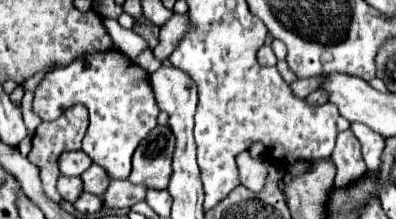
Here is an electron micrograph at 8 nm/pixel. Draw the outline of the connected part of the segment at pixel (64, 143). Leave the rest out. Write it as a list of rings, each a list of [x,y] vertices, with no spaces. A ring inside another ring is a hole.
[[[73,105],[71,109],[67,109],[57,121],[47,121],[41,123],[37,127],[37,131],[33,133],[33,149],[29,153],[29,159],[41,169],[41,181],[43,181],[43,189],[45,193],[53,199],[53,201],[63,201],[63,197],[57,191],[57,179],[59,179],[59,165],[57,159],[61,153],[65,151],[79,151],[81,149],[81,139],[87,131],[89,125],[89,115],[87,115],[87,107],[85,105]]]

